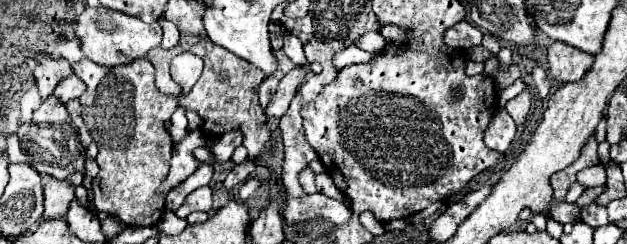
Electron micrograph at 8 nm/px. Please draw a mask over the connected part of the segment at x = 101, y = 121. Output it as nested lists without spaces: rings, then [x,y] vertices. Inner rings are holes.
[[[82,58],[72,66],[74,74],[86,84],[86,92],[80,96],[82,104],[82,118],[98,144],[96,164],[100,166],[98,176],[92,182],[94,204],[100,212],[116,214],[128,226],[152,226],[164,214],[164,196],[156,192],[156,188],[164,182],[170,168],[172,158],[172,138],[166,130],[166,122],[170,120],[172,112],[176,110],[176,98],[168,98],[160,94],[154,86],[154,70],[146,58],[124,66],[100,66],[88,58]]]

